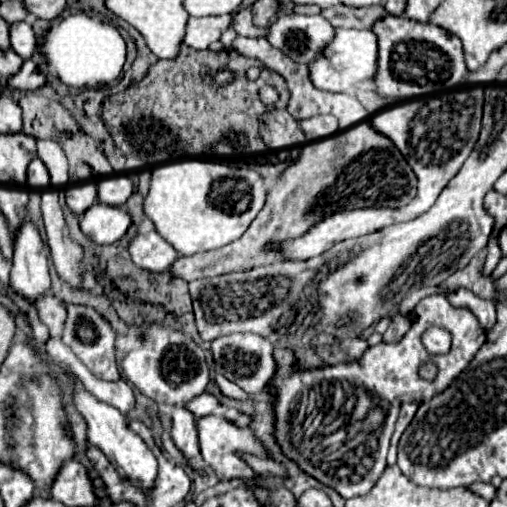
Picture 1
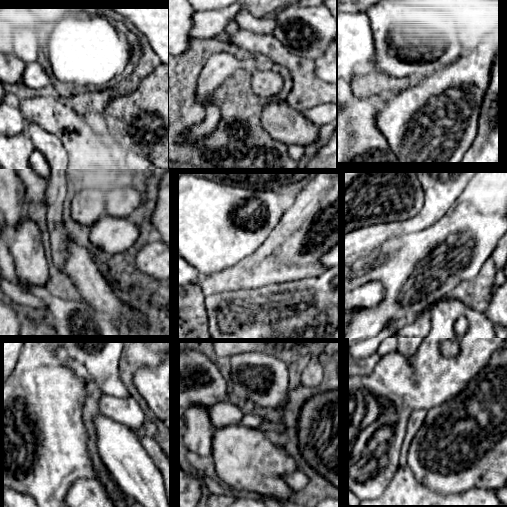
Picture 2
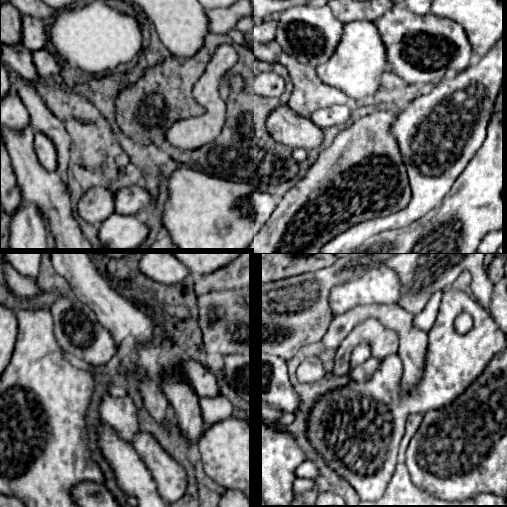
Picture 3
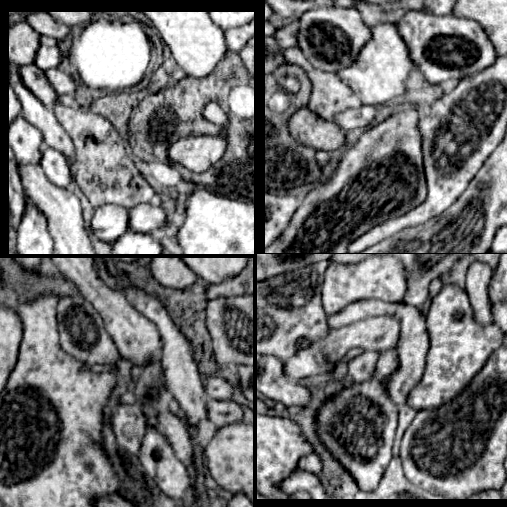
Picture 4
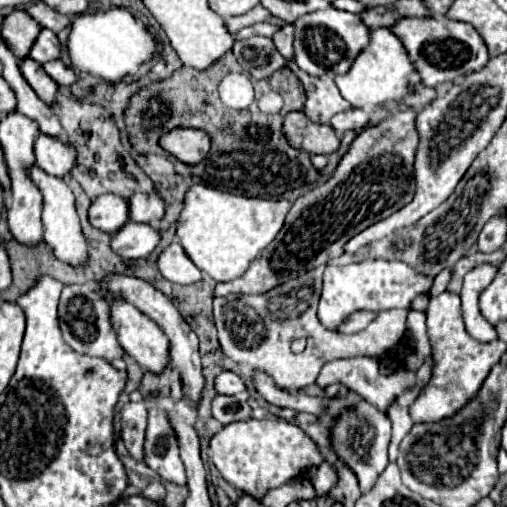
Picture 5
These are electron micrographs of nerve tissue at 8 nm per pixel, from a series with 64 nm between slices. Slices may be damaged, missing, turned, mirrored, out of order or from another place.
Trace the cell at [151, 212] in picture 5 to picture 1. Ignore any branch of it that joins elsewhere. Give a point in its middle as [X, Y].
[113, 190]

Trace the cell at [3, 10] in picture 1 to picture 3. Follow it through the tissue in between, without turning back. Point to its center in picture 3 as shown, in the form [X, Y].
[28, 2]

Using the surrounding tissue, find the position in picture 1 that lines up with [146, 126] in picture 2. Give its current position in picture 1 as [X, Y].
[150, 129]

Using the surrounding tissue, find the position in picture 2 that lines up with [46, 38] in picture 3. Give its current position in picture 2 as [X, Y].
[43, 53]

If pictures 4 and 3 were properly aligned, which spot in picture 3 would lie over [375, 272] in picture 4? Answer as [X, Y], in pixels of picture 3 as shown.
[380, 278]

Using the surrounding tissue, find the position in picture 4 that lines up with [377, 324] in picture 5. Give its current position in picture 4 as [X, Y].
[380, 316]

